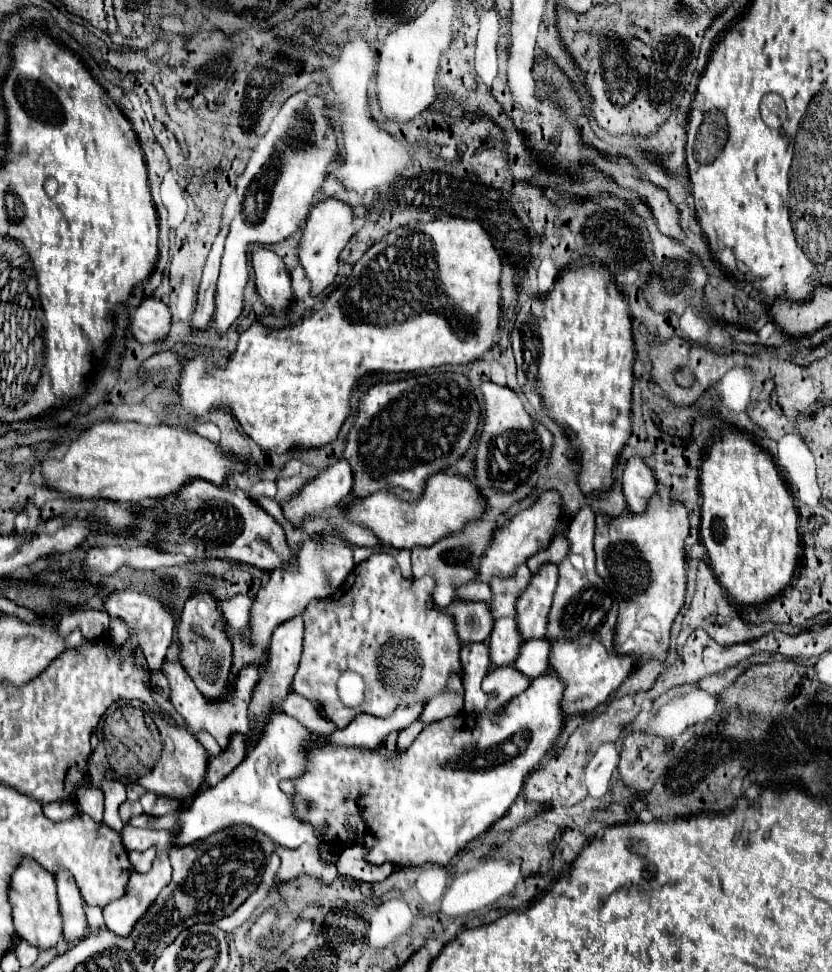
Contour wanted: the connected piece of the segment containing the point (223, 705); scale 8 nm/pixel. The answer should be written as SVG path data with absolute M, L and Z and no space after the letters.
M166 660L162 664L162 672L164 676L168 678L170 682L170 702L174 704L174 708L182 714L182 718L188 722L190 730L192 732L198 732L198 730L206 730L208 734L212 734L216 738L216 742L222 746L222 750L228 746L228 740L232 734L248 734L250 730L250 716L248 716L248 706L250 706L250 700L252 700L252 692L260 680L260 672L254 668L254 666L248 666L244 668L240 674L238 674L238 680L236 680L236 688L234 688L234 694L226 700L208 700L198 688L196 684L192 682L192 678L186 674L186 670L180 666L178 660L170 662Z

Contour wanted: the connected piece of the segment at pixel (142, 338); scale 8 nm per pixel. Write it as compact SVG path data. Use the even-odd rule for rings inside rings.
M144 298L134 308L132 334L138 342L162 342L170 332L170 308L158 298Z

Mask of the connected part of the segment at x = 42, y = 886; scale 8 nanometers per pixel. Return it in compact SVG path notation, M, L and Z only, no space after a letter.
M24 860L16 872L12 874L12 886L10 886L10 904L14 914L14 928L16 934L24 940L28 940L36 948L54 948L62 938L62 916L56 896L56 884L54 876L40 868L34 860Z

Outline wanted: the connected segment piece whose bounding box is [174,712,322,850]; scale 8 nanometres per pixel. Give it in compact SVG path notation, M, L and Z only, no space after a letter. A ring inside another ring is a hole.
M272 712L258 744L248 750L244 762L240 762L220 784L204 788L190 804L190 808L180 810L180 832L174 834L178 846L188 846L204 840L232 824L248 824L274 840L274 844L294 850L302 844L320 848L322 840L312 832L312 826L300 822L294 816L290 798L278 788L280 780L290 780L304 772L306 750L304 744L310 742L308 730L284 712Z

